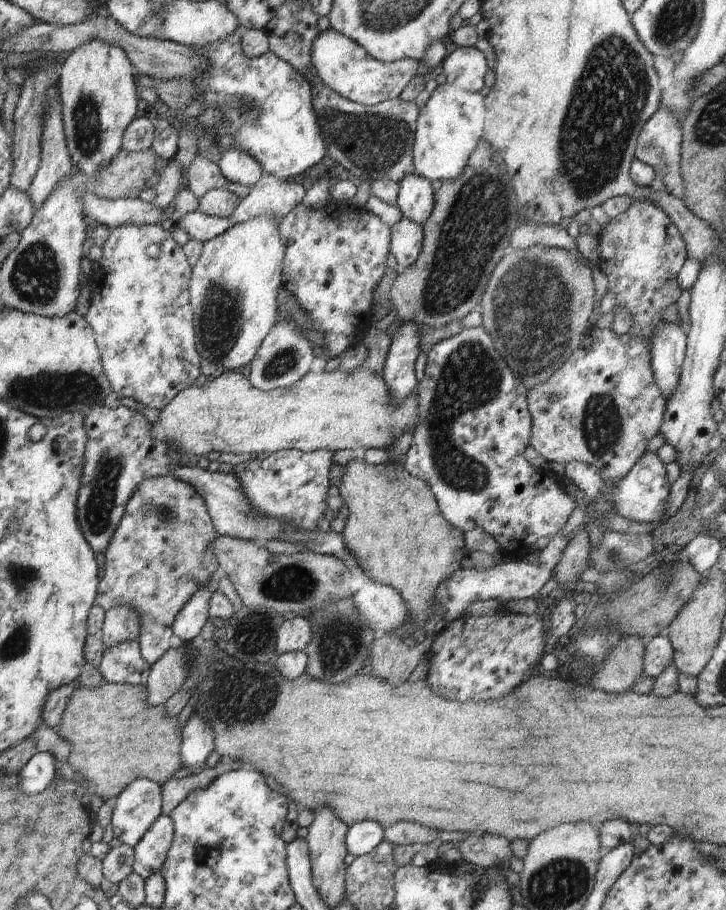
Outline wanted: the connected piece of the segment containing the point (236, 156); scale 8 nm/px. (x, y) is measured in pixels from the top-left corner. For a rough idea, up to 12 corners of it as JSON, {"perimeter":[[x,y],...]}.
{"perimeter":[[226,148],[216,164],[229,184],[252,187],[262,166],[244,150]]}

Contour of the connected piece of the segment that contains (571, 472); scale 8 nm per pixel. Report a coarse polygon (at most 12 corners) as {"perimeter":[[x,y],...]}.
{"perimeter":[[565,464],[564,475],[592,503],[604,492],[604,480],[594,466]]}

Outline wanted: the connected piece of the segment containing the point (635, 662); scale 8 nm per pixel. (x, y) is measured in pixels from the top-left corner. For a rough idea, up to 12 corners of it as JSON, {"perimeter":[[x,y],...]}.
{"perimeter":[[623,636],[606,654],[590,686],[632,691],[643,675],[645,642]]}

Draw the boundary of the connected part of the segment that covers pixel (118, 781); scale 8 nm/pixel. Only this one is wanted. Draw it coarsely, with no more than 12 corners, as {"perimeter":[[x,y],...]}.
{"perimeter":[[145,686],[75,687],[56,731],[103,801],[182,769]]}

